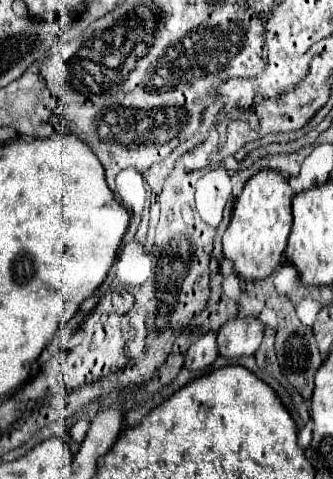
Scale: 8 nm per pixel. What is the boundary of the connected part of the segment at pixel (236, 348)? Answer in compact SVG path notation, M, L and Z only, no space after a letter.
M238 317L226 321L218 335L218 353L226 359L240 359L254 355L262 343L262 323L258 317Z

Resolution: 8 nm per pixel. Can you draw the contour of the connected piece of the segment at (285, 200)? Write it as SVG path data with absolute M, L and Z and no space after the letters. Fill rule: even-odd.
M272 169L256 173L244 185L244 191L236 199L230 225L222 237L224 257L234 263L236 273L244 281L262 281L280 265L292 227L292 197L294 191L290 189L288 179Z

